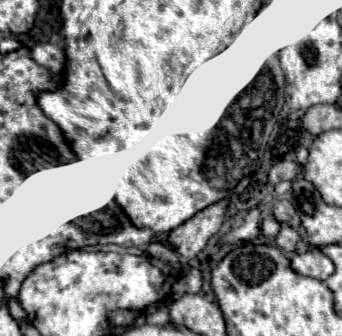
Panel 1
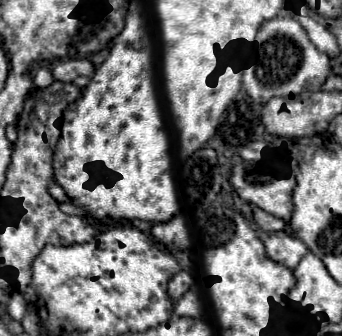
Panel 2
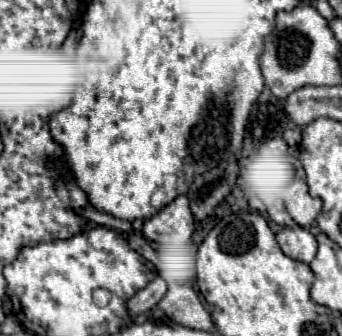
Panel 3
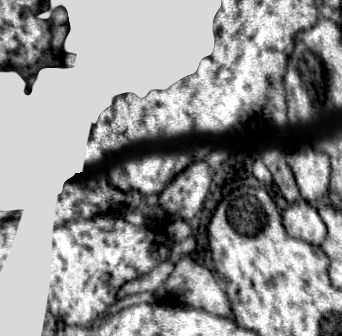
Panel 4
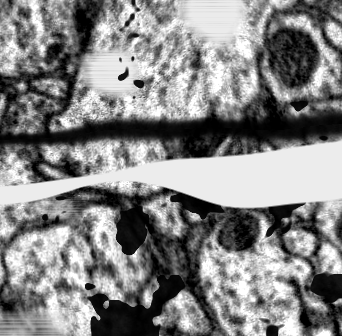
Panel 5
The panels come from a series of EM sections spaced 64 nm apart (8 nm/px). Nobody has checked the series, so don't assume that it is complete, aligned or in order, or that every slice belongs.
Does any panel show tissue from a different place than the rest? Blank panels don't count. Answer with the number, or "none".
none

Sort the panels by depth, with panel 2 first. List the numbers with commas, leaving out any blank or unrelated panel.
2, 5, 3, 4, 1

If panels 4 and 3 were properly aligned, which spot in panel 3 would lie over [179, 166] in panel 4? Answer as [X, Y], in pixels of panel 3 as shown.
[170, 193]

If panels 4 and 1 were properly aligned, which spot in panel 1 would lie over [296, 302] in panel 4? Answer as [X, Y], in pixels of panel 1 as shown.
[294, 332]

